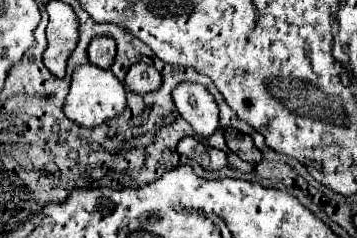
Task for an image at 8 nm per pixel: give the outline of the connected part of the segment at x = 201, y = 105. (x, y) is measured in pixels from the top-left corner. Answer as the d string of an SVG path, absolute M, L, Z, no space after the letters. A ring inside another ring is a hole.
M179 84L173 90L173 102L177 112L191 124L197 136L209 138L219 128L217 102L201 84Z

